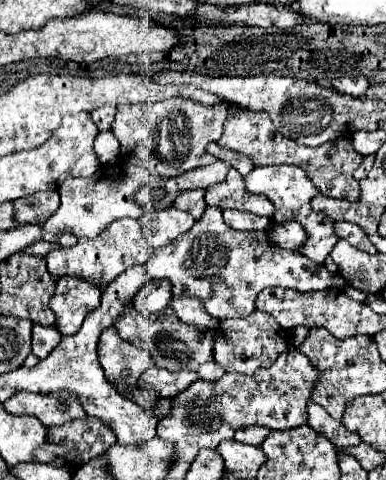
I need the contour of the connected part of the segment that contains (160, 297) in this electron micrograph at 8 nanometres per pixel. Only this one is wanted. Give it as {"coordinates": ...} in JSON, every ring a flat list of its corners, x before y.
{"coordinates":[[155,279,143,285,135,297,135,307,143,315,157,313,171,303,171,283,167,279]]}

